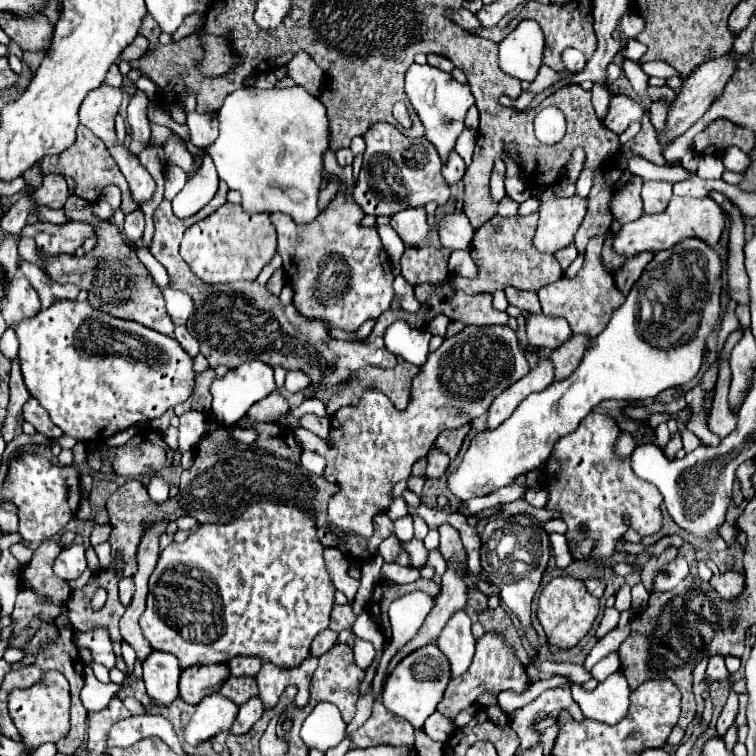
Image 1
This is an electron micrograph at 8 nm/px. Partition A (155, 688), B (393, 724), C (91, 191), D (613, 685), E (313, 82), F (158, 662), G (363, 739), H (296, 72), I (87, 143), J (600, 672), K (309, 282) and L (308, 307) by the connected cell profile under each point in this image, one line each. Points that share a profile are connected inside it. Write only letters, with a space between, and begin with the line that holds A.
A F
B G
C I
D
E H
J
K L

